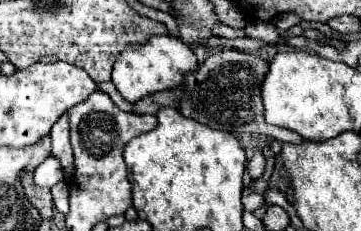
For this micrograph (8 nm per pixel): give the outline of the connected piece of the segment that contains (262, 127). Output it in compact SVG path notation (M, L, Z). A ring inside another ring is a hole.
M221 50L217 54L211 54L203 62L203 66L185 80L183 98L179 102L179 112L209 128L215 128L215 130L265 134L265 136L281 140L281 142L303 144L303 138L299 134L271 126L263 118L261 82L267 74L267 68L269 66L265 60L239 52L239 50Z

